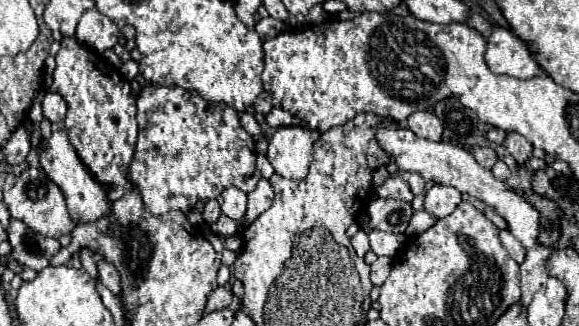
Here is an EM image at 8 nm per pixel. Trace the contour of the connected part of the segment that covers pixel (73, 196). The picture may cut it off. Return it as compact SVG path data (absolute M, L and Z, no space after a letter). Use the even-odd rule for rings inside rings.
M53 132L51 138L41 146L41 166L45 174L63 190L69 214L75 224L83 222L95 222L101 216L109 214L109 200L107 200L107 186L101 186L85 168L85 164L79 160L75 148L71 146L67 132Z

